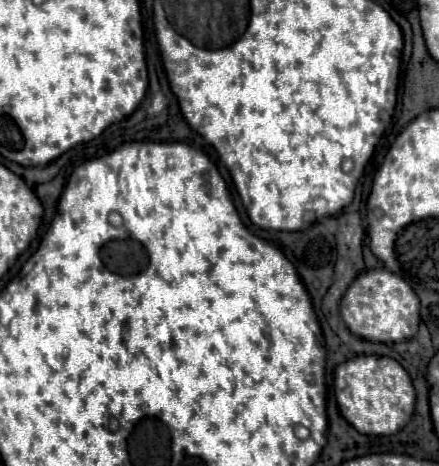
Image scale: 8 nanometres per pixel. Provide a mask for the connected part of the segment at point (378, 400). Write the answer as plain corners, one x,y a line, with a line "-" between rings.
359,355
335,369
335,397
341,415
365,435
393,435
413,415
415,389
407,371
391,357

